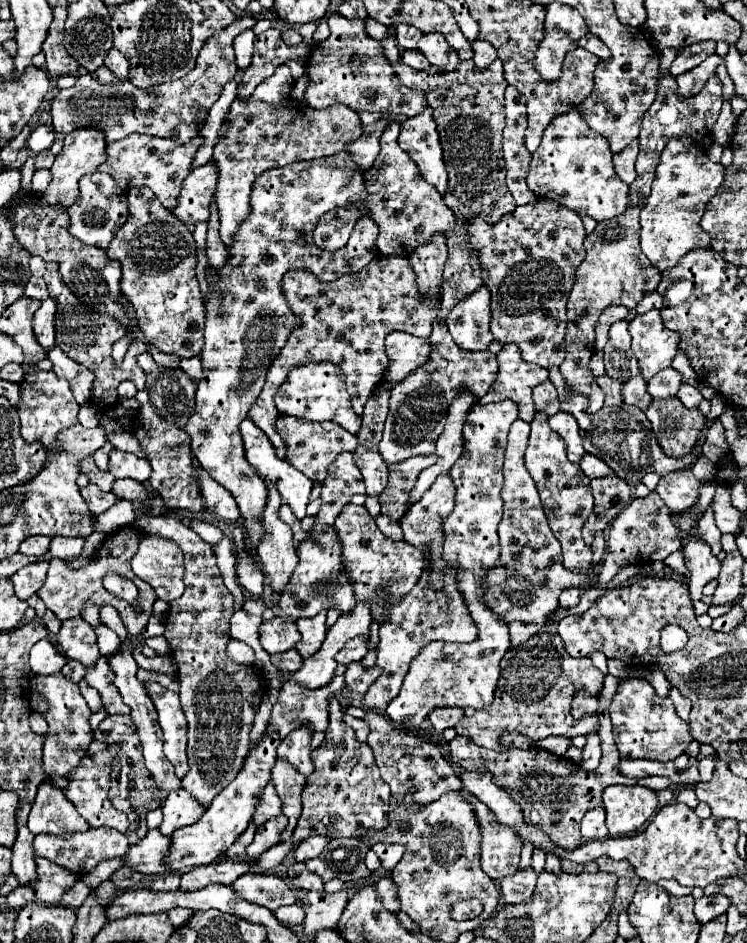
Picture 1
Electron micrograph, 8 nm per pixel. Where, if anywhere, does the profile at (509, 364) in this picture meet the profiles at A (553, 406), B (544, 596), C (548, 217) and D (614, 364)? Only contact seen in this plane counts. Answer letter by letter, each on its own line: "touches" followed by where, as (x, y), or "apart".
A: touches (532, 396)
B: touches (524, 420)
C: touches (523, 357)
D: apart

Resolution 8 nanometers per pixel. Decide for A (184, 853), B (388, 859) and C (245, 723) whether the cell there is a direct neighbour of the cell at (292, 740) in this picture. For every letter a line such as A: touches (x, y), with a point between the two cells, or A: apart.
A: touches (276, 748)
B: apart
C: apart

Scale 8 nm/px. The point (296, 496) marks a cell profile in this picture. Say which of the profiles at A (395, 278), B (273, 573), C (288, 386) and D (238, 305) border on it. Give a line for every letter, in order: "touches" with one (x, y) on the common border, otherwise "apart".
A: touches (267, 438)
B: touches (276, 491)
C: apart
D: touches (245, 453)

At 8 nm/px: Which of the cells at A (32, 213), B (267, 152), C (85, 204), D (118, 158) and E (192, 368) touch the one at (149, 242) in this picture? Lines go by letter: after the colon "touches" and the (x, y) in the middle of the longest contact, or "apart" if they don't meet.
A: touches (120, 270)
B: apart
C: touches (112, 238)
D: touches (153, 192)
E: touches (189, 357)

